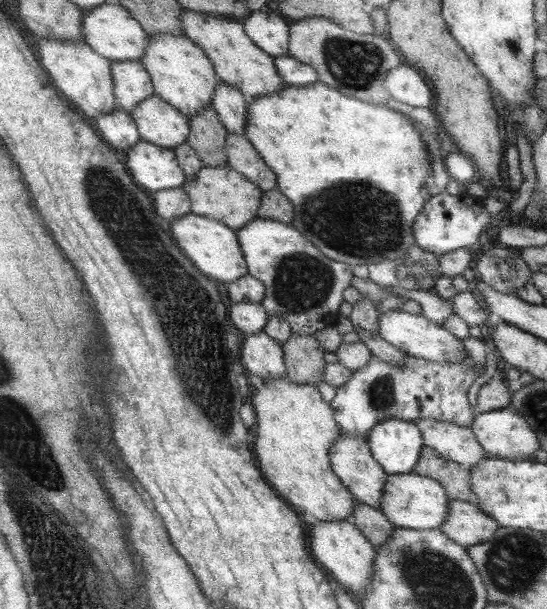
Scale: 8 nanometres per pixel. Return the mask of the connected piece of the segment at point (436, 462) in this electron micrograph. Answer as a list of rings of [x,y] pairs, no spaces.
[[[422,448],[422,457],[415,465],[414,473],[434,477],[446,488],[450,500],[476,502],[470,481],[470,469],[465,470],[461,468],[461,463],[443,458],[434,448]]]

